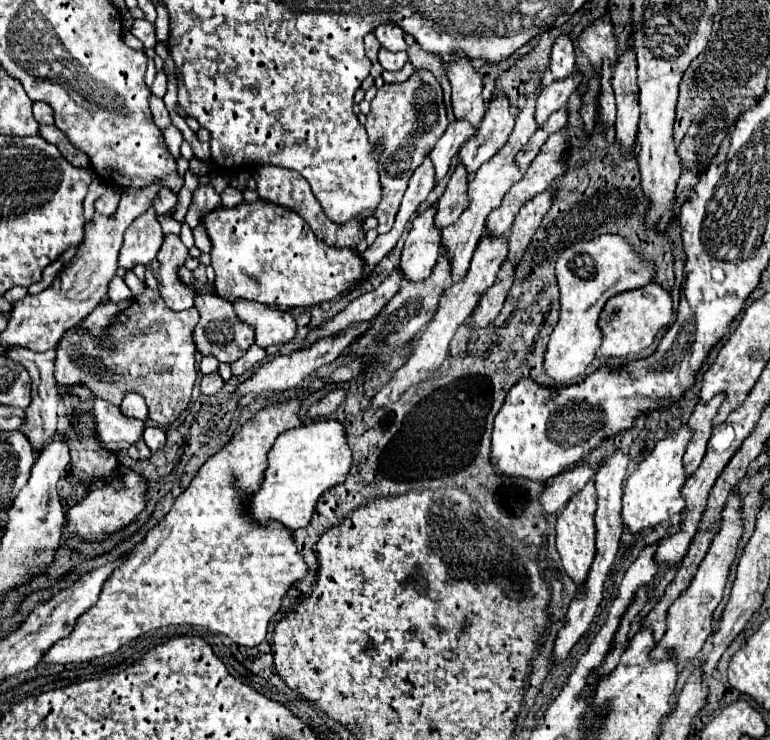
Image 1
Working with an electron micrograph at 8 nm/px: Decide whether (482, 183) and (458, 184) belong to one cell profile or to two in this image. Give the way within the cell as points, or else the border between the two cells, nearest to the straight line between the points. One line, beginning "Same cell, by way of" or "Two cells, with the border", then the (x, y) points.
Two cells, with the border (441, 230), (455, 223), (466, 210), (469, 203), (467, 196), (469, 180)

